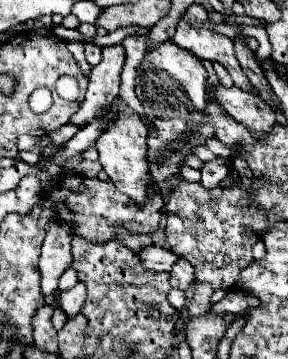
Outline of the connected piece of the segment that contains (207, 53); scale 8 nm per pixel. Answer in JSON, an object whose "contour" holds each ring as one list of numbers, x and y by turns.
{"contour":[[180,20,172,42,176,46,184,48,184,50,194,52,200,60,210,60,210,62,216,60,216,62,220,62,232,74,232,80,240,90,252,92,252,84,244,76,244,72,240,68,240,62,236,60,232,38,226,38,222,34,216,34,216,32,200,28,200,26,192,28,192,26,188,26,186,22]]}

